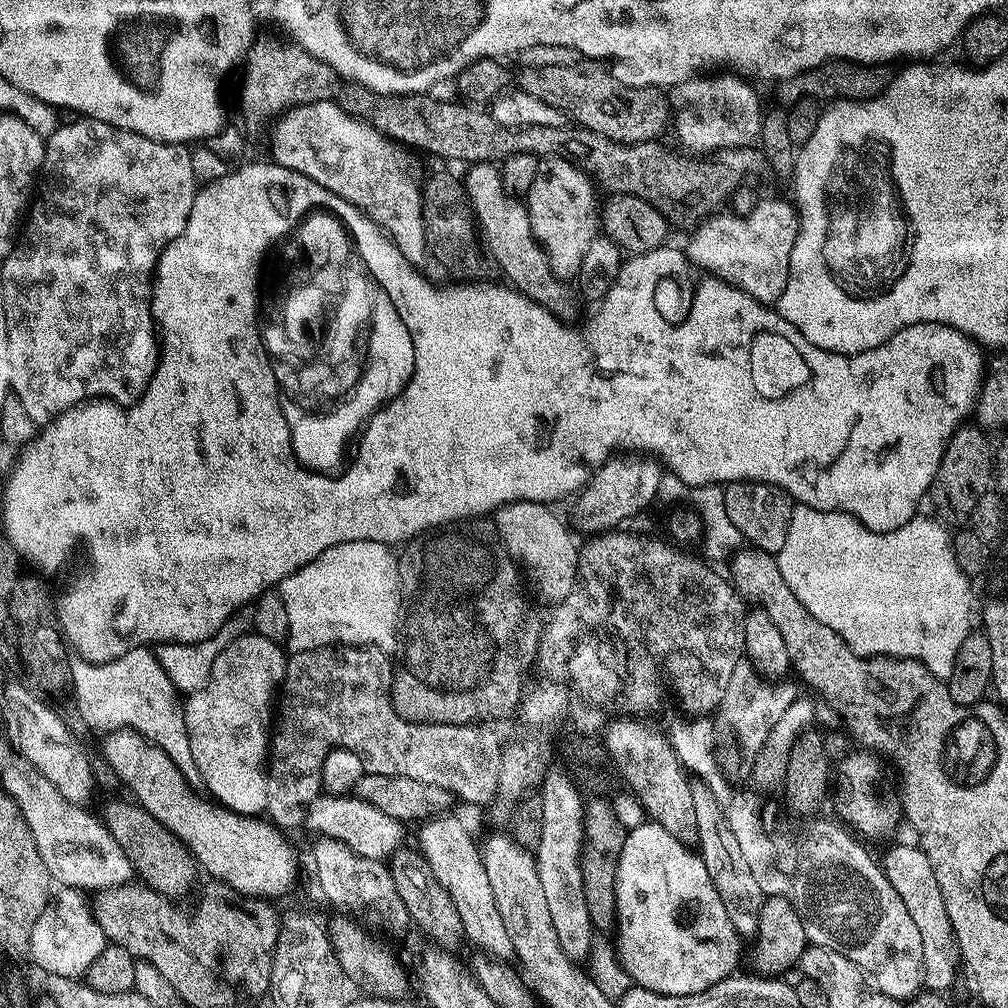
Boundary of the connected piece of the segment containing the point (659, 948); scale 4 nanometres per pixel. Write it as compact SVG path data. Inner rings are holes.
M651 822L631 829L620 851L616 867L615 936L615 955L633 985L667 996L698 994L733 975L742 944L700 855Z

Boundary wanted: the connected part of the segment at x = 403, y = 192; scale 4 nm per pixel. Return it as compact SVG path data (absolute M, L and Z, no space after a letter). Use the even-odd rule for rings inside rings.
M319 100L313 104L300 104L283 115L272 138L271 159L277 164L286 166L338 194L346 202L366 213L373 222L383 228L391 236L392 241L402 250L404 257L415 268L427 269L430 264L430 253L424 242L424 219L422 218L421 181L416 181L420 172L420 164L409 149L399 145L389 136L384 136L376 128L372 128L365 120L349 116L336 100Z

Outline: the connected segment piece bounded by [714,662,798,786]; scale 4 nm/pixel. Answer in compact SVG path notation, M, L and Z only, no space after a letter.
M741 662L731 671L730 682L722 694L722 702L714 713L714 747L716 764L720 773L733 786L740 786L752 775L752 767L767 735L784 710L789 709L798 697L798 691L789 682L773 686L757 675L746 662Z

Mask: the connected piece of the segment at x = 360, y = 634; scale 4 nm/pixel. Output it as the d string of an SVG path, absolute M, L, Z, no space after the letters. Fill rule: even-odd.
M363 540L330 546L314 562L283 580L278 595L290 617L286 644L292 652L338 644L367 646L389 654L397 651L394 618L401 615L400 566L397 553L389 545Z

